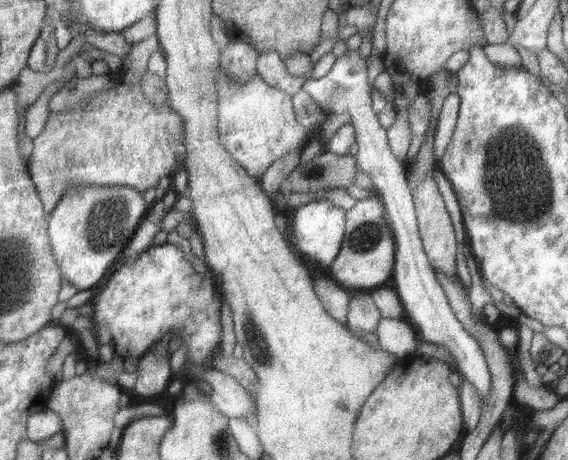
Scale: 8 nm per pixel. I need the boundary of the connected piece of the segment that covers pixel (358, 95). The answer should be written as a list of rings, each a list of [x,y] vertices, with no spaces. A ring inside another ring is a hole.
[[[349,49],[347,55],[338,57],[333,71],[327,77],[307,79],[302,89],[311,92],[315,100],[332,114],[351,115],[357,133],[357,163],[361,171],[371,176],[376,193],[385,199],[384,205],[388,208],[389,223],[396,233],[396,273],[393,274],[393,279],[404,311],[411,319],[415,331],[419,333],[418,342],[443,345],[452,354],[458,373],[475,387],[483,401],[483,395],[489,393],[492,379],[483,349],[455,316],[443,285],[439,283],[436,271],[423,250],[414,194],[409,188],[407,171],[403,166],[404,163],[391,151],[387,129],[381,126],[379,117],[372,107],[372,90],[367,77],[367,67],[367,59],[360,51]]]

